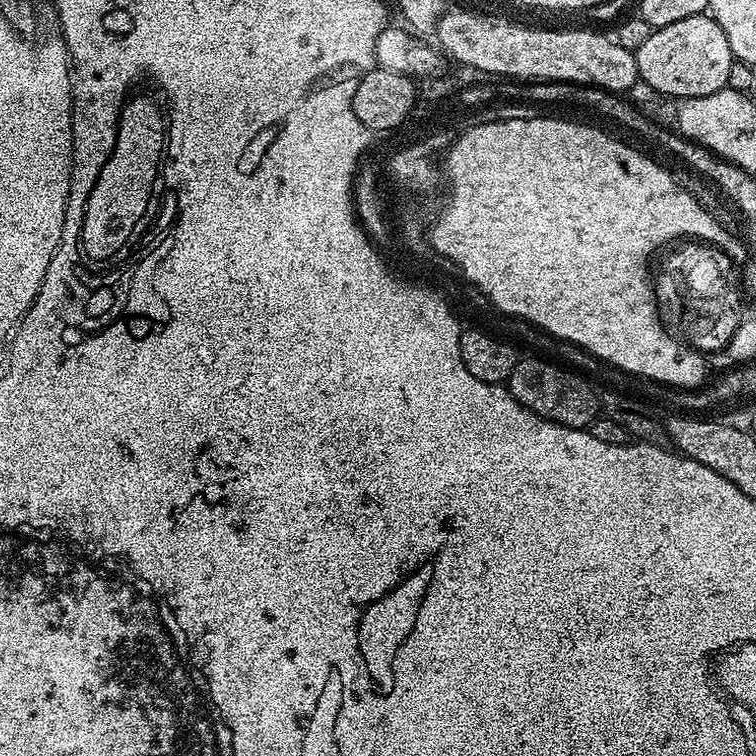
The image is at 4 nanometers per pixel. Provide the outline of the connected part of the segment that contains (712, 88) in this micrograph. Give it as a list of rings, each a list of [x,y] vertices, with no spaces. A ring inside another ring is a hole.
[[[701,14],[682,18],[682,22],[670,22],[670,26],[657,28],[634,52],[636,57],[636,74],[639,79],[646,81],[653,93],[664,98],[683,98],[685,96],[705,96],[728,87],[730,66],[734,57],[730,50],[730,42],[726,42],[726,34],[722,34],[722,26],[713,20],[711,15]]]

